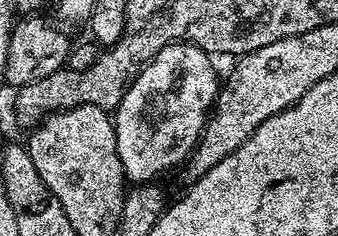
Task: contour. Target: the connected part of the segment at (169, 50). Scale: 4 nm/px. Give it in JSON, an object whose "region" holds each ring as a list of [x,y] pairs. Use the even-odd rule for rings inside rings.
{"region":[[[167,45],[138,74],[136,82],[128,86],[128,94],[115,110],[114,120],[118,153],[129,182],[155,182],[152,181],[155,177],[176,164],[179,166],[196,148],[210,116],[209,110],[216,103],[218,81],[216,85],[212,61],[197,45]]]}

